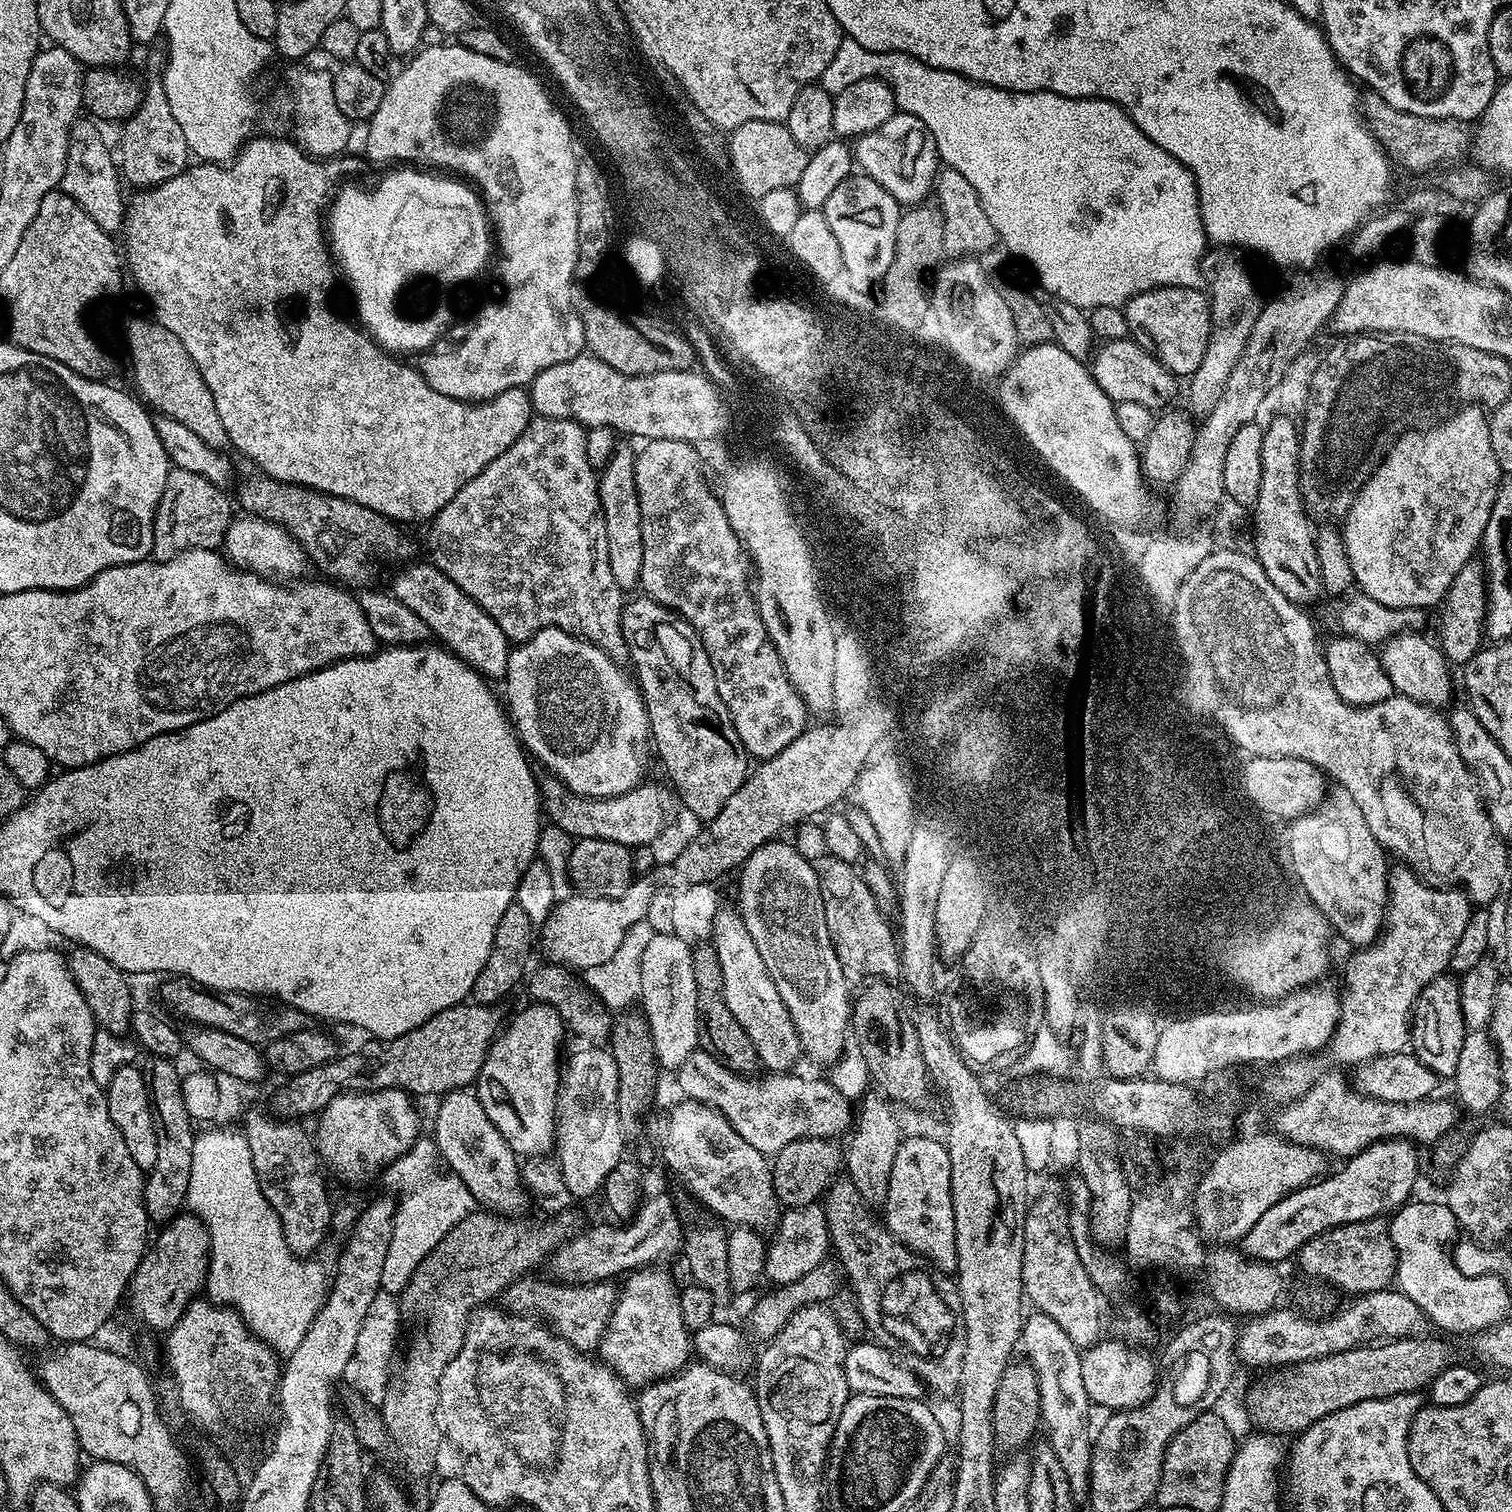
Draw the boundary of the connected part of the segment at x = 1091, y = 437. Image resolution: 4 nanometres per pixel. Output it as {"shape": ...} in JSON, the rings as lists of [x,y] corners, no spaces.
{"shape":[[[1055,342],[1047,344],[1034,344],[1025,347],[1023,351],[1017,355],[1012,364],[1006,370],[1008,378],[1004,382],[1004,390],[1001,395],[1004,399],[1004,406],[1008,409],[1008,415],[1019,424],[1023,429],[1024,434],[1028,435],[1028,439],[1032,440],[1036,448],[1045,454],[1048,461],[1051,461],[1052,467],[1060,472],[1060,475],[1067,477],[1072,484],[1075,485],[1084,496],[1088,498],[1088,506],[1092,508],[1093,513],[1098,517],[1101,516],[1104,520],[1109,520],[1110,525],[1115,526],[1120,530],[1140,530],[1143,529],[1144,523],[1147,520],[1152,520],[1160,512],[1160,504],[1156,500],[1152,500],[1153,489],[1150,487],[1147,480],[1144,478],[1144,470],[1140,465],[1140,452],[1137,445],[1130,442],[1130,438],[1126,438],[1126,434],[1122,431],[1122,426],[1118,426],[1118,418],[1116,417],[1116,405],[1113,404],[1112,399],[1104,393],[1102,386],[1098,386],[1098,382],[1093,378],[1089,365],[1085,361],[1078,358],[1071,357],[1065,350],[1059,347]]]}

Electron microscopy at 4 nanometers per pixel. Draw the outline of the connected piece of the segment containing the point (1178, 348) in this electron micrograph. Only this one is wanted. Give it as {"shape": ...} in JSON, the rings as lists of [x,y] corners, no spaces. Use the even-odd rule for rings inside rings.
{"shape":[[[1165,286],[1163,288],[1152,288],[1149,292],[1138,294],[1127,304],[1123,305],[1128,336],[1135,340],[1142,350],[1146,350],[1156,359],[1161,360],[1177,378],[1190,378],[1198,370],[1202,363],[1203,355],[1206,354],[1208,340],[1214,336],[1212,324],[1212,305],[1207,291],[1200,288],[1183,288],[1182,286]]]}

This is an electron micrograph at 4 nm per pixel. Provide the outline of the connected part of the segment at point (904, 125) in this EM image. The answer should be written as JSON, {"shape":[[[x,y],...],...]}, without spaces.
{"shape":[[[897,111],[878,130],[859,137],[854,144],[854,164],[863,175],[878,182],[901,206],[920,206],[929,199],[942,161],[936,143],[918,118],[909,112]]]}

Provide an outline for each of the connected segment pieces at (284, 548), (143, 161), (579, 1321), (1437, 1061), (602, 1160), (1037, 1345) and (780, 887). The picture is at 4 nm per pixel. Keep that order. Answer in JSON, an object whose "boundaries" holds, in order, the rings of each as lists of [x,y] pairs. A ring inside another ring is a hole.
{"boundaries":[[[[244,514],[233,519],[224,535],[222,552],[233,565],[243,566],[273,582],[296,582],[310,568],[304,547],[281,524],[261,520],[259,516]]],[[[156,80],[145,85],[143,102],[137,112],[123,123],[122,128],[124,132],[118,156],[123,179],[128,184],[130,182],[136,188],[156,187],[176,177],[189,165],[190,153],[186,146],[186,134],[172,114],[163,81]]],[[[521,1278],[512,1281],[502,1293],[502,1304],[513,1314],[523,1314],[529,1318],[552,1316],[553,1327],[566,1326],[566,1339],[574,1350],[592,1354],[600,1347],[606,1326],[616,1310],[618,1288],[612,1282],[595,1282],[593,1284],[565,1284],[558,1280],[532,1280]]],[[[1445,974],[1427,984],[1416,1000],[1416,1007],[1412,1009],[1410,1025],[1411,1051],[1440,1078],[1454,1076],[1466,1035],[1460,1010],[1460,986],[1455,979],[1452,981],[1451,978],[1453,979],[1451,975]]],[[[586,1046],[565,1061],[560,1088],[555,1102],[556,1161],[563,1174],[563,1181],[576,1200],[590,1198],[603,1189],[610,1172],[625,1157],[624,1119],[618,1110],[618,1066],[611,1049],[602,1046]]],[[[1033,1311],[1033,1316],[1023,1321],[1020,1329],[1019,1347],[1024,1348],[1027,1363],[1031,1364],[1038,1378],[1040,1395],[1040,1419],[1043,1427],[1052,1431],[1050,1446],[1066,1470],[1070,1490],[1080,1494],[1087,1489],[1092,1457],[1093,1433],[1088,1432],[1088,1408],[1090,1401],[1086,1386],[1082,1383],[1081,1349],[1076,1348],[1066,1332],[1045,1313]]],[[[769,842],[756,848],[754,854],[750,854],[750,858],[745,860],[739,869],[738,911],[750,938],[754,938],[754,946],[758,946],[758,954],[762,954],[762,962],[766,962],[770,978],[774,978],[774,986],[778,986],[778,994],[782,994],[782,1002],[798,1030],[803,1055],[809,1056],[816,1064],[832,1066],[844,1053],[844,1035],[848,1036],[850,1032],[849,977],[835,952],[831,930],[827,926],[826,907],[820,890],[817,865],[803,857],[796,849],[795,843],[780,843]]]]}

